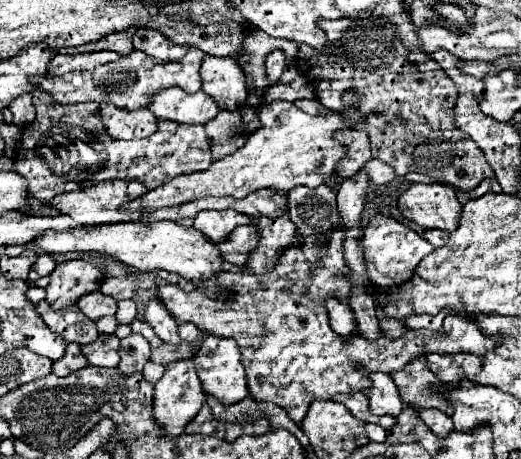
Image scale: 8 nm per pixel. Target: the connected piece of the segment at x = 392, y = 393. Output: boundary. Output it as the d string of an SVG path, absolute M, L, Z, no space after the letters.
M370 374L372 386L368 390L364 390L364 394L370 400L370 410L372 414L392 414L398 416L402 412L402 400L398 394L398 388L394 384L394 380L390 378L390 374Z

